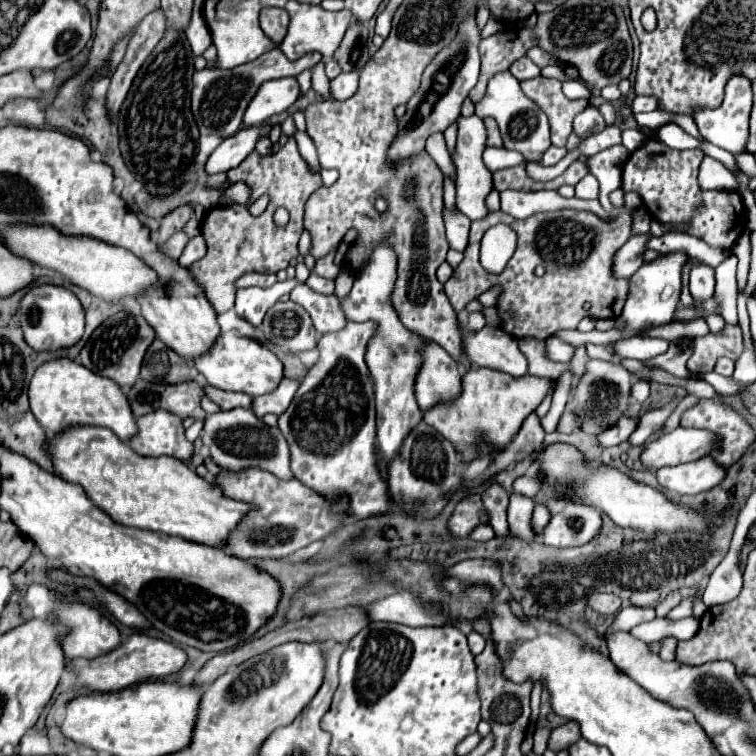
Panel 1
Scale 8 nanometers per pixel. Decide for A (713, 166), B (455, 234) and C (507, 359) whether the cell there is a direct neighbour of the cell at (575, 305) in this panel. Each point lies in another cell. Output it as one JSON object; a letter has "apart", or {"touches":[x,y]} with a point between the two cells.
{"A":"apart","B":{"touches":[468,236]},"C":{"touches":[507,333]}}

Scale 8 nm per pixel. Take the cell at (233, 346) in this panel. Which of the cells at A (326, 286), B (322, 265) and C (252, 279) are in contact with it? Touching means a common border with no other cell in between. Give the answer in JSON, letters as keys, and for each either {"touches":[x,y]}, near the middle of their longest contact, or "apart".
{"A":"apart","B":"apart","C":"apart"}

